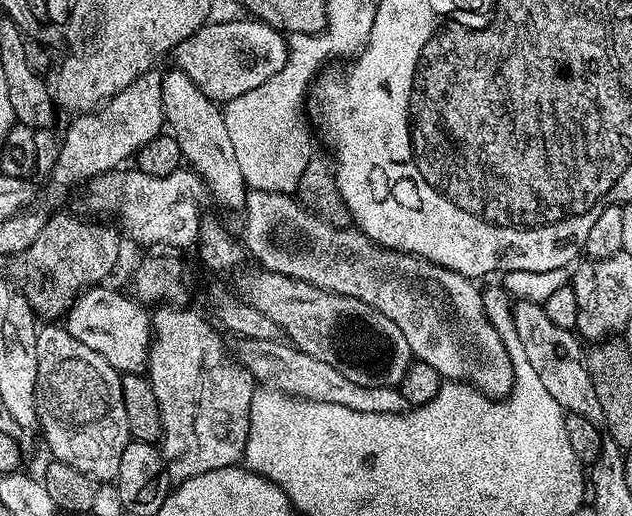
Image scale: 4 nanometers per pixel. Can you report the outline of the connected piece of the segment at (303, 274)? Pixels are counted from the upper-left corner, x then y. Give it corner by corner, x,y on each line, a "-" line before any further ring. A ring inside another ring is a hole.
253,190
246,198
245,213
247,223
254,228
254,257
262,264
259,266
263,270
306,281
327,293
343,293
346,297
366,301
402,327
411,354
418,361
430,364
442,379
466,379
469,373
478,369
480,380
494,381
501,375
502,368
507,368
508,358
502,337
489,321
483,319
482,295
471,278
452,273
440,265
431,265
412,253
383,249
369,241
356,227
336,229
299,204
293,196
284,193
-
377,277
382,281
374,281
-
401,285
410,289
417,285
446,285
447,291
454,296
455,311
466,321
461,325
449,325
442,321
438,325
437,307
430,305
428,298
418,297
414,301
414,317
422,321
422,325
417,325
409,307
402,302
409,299
410,293
406,289
398,289
-
389,292
395,292
394,297
390,297
-
477,345
478,365
474,362

